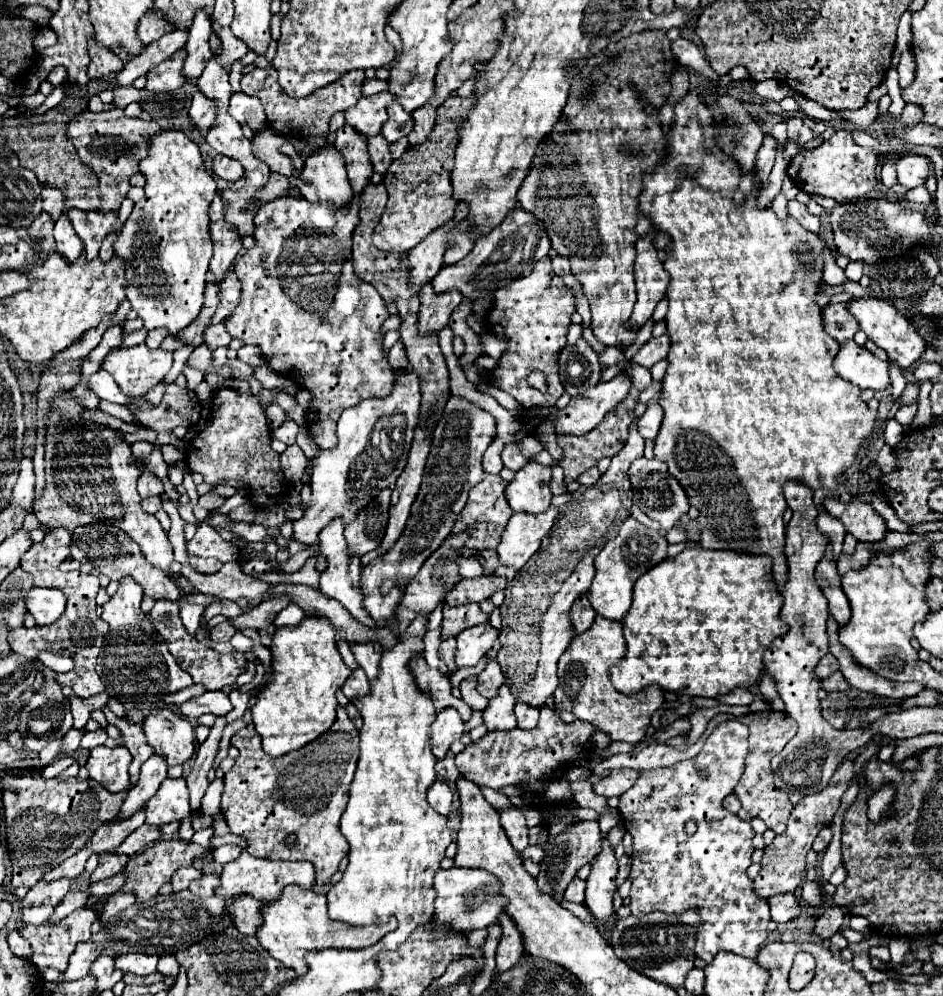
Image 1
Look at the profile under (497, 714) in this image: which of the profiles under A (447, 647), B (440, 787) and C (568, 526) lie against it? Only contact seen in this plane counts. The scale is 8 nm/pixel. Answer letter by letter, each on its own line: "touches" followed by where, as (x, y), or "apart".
A: apart
B: apart
C: touches (511, 691)

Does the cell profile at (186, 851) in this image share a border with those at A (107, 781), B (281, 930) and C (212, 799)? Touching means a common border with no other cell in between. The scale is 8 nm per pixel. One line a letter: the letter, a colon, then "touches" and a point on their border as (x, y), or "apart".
A: apart
B: apart
C: apart

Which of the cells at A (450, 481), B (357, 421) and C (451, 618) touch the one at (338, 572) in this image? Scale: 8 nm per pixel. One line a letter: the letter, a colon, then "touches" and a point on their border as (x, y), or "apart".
A: touches (363, 599)
B: touches (327, 524)
C: apart

